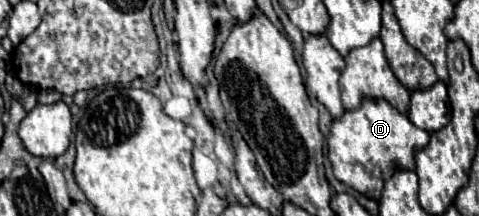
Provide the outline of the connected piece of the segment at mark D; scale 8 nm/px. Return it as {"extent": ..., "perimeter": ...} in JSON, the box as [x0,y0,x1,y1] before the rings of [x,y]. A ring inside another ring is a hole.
{"extent":[328,101,430,199],"perimeter":[[[362,101],[362,105],[356,111],[344,111],[340,119],[336,119],[330,127],[328,137],[328,159],[334,167],[334,175],[338,181],[348,185],[350,189],[356,189],[358,193],[380,199],[384,181],[374,179],[364,171],[364,165],[368,161],[374,161],[382,165],[386,175],[394,175],[398,169],[414,169],[414,155],[426,147],[430,135],[424,129],[418,129],[410,119],[402,113],[398,113],[390,103],[386,101]]]}

